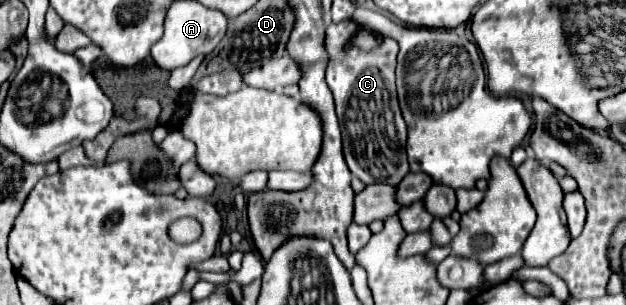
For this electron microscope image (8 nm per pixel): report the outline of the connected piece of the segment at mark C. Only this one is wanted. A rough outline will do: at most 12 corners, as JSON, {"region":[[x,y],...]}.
{"region":[[329,24],[327,84],[345,162],[365,184],[409,172],[393,38],[363,52]]}

